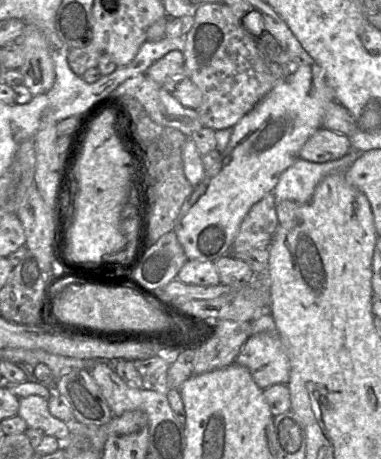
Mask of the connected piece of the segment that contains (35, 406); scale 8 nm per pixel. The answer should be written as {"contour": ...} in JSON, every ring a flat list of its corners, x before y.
{"contour":[[38,395,20,398,18,415,26,422,28,428,39,429,61,442,69,439,71,426,51,415,48,401]]}

